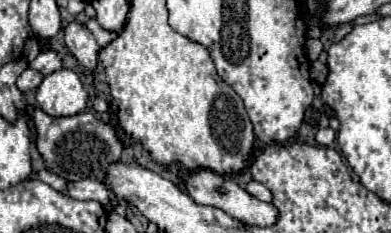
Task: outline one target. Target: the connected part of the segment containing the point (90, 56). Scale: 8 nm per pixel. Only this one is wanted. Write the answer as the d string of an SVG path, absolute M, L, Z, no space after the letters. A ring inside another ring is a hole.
M74 21L66 27L66 45L86 73L92 73L96 69L100 45L96 43L94 35L82 27L82 23Z

